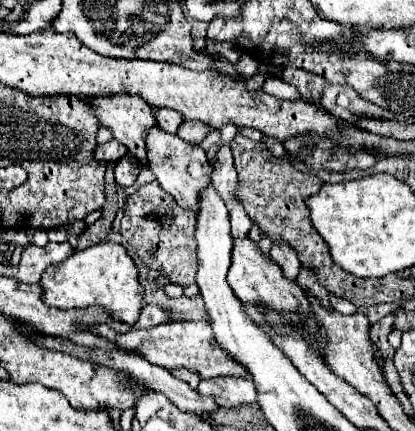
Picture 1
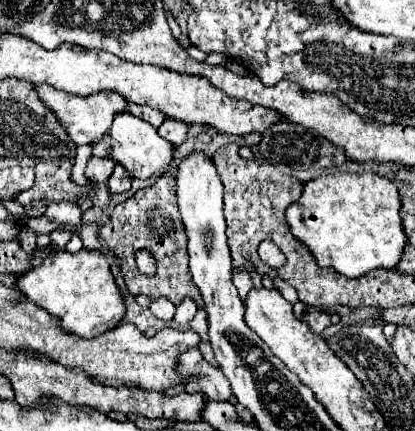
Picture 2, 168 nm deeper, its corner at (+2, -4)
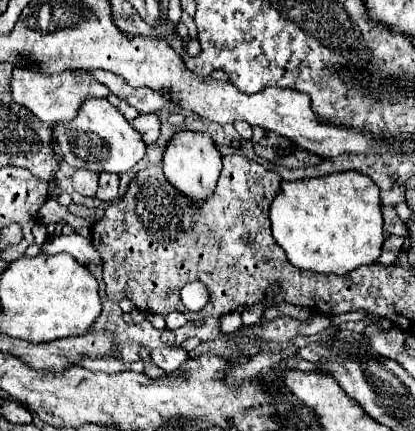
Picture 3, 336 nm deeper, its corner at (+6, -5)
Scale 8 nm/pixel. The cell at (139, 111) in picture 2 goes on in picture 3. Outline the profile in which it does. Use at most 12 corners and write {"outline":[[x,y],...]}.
{"outline":[[110,93],[106,99],[112,103],[128,121],[140,115],[126,101]]}

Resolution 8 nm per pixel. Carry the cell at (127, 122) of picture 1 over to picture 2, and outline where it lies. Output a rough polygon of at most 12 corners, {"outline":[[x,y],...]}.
{"outline":[[36,84],[76,144],[104,138],[128,104],[118,92],[74,96]]}

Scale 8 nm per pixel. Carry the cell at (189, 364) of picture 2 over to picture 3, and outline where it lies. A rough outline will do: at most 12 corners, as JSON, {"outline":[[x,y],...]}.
{"outline":[[176,347],[154,349],[154,363],[166,375],[180,373],[190,353]]}

